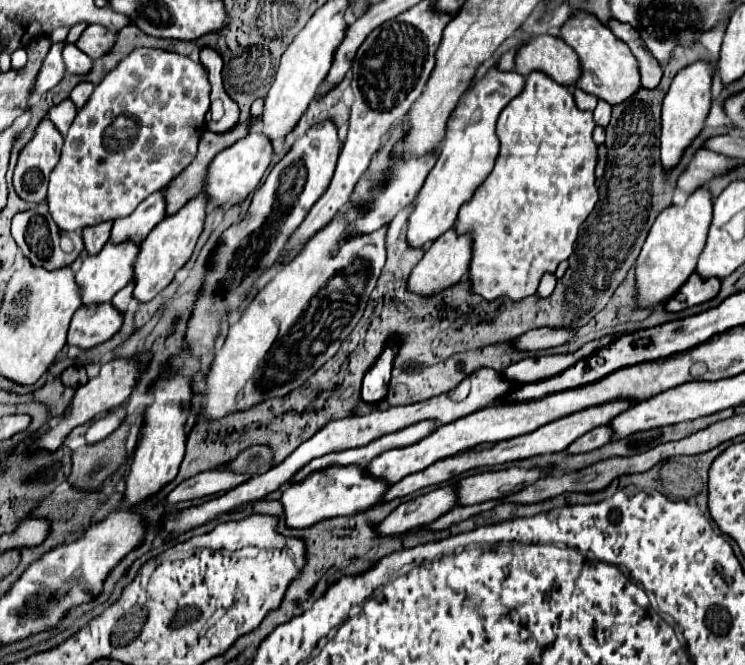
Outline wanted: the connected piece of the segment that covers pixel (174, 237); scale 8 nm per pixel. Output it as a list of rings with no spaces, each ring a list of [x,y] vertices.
[[[200,194],[198,198],[190,200],[176,216],[168,216],[164,218],[150,234],[148,240],[144,240],[144,244],[140,244],[140,252],[136,256],[136,264],[134,264],[134,292],[132,296],[138,302],[150,302],[158,292],[162,292],[172,280],[174,274],[190,260],[196,240],[204,228],[204,218],[206,218],[206,196]]]

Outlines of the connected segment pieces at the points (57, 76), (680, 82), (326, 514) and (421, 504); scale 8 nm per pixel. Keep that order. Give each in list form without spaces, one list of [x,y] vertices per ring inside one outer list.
[[[64,42],[60,44],[52,44],[46,60],[44,60],[44,68],[40,70],[40,76],[36,78],[36,88],[34,88],[34,94],[44,94],[48,90],[52,90],[64,76],[66,72],[66,66],[64,66],[64,60],[62,60],[62,48],[64,48]]]
[[[694,62],[688,68],[680,70],[664,98],[662,104],[662,136],[660,136],[660,162],[662,170],[670,172],[678,166],[684,150],[692,144],[692,140],[700,134],[704,120],[710,112],[710,64],[708,62]]]
[[[360,466],[328,468],[328,472],[314,472],[308,480],[304,480],[304,484],[288,486],[288,490],[282,494],[280,502],[284,508],[284,522],[288,528],[304,530],[328,518],[350,516],[376,504],[384,494],[384,490],[388,490],[388,486],[380,484],[380,480],[376,482],[368,480],[368,476],[364,476],[364,470]]]
[[[454,486],[438,488],[428,494],[418,496],[416,500],[400,504],[378,528],[378,536],[398,536],[406,534],[418,526],[438,520],[444,512],[454,508]]]

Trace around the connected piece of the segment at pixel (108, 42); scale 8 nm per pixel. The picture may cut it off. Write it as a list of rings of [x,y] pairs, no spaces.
[[[90,24],[82,38],[76,42],[76,46],[88,54],[92,60],[98,60],[102,58],[104,54],[108,54],[112,48],[114,48],[114,42],[116,42],[116,34],[110,32],[108,28],[100,26],[100,24]]]

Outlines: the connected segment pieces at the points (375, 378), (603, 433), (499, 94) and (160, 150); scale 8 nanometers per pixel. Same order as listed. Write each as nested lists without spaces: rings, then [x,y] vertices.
[[[390,342],[386,346],[386,350],[382,352],[382,356],[378,358],[378,362],[374,364],[374,368],[370,368],[364,376],[362,382],[362,402],[368,404],[380,404],[384,402],[386,394],[388,394],[388,382],[390,382],[390,370],[392,370],[392,360],[398,352],[398,344]]]
[[[608,426],[594,428],[592,432],[580,436],[578,440],[574,440],[574,442],[566,448],[566,454],[582,454],[582,452],[596,450],[596,448],[608,444],[608,436],[612,436],[612,432],[608,432]]]
[[[490,68],[458,102],[448,120],[446,138],[440,146],[436,166],[430,170],[408,218],[406,240],[410,248],[428,248],[434,240],[448,232],[454,226],[462,204],[472,198],[488,172],[492,172],[500,146],[496,138],[496,120],[508,102],[524,90],[524,82],[524,76],[516,72],[498,72],[496,68]]]
[[[136,48],[134,52],[130,52],[120,64],[118,68],[114,68],[96,88],[94,94],[90,96],[88,104],[78,110],[76,120],[68,132],[68,136],[64,138],[64,148],[62,148],[62,156],[60,162],[56,164],[56,168],[50,174],[50,184],[48,184],[48,208],[50,208],[50,216],[56,222],[56,226],[64,232],[80,232],[86,226],[94,226],[106,220],[116,220],[122,216],[128,216],[132,212],[132,208],[136,208],[136,204],[140,204],[140,200],[148,198],[152,192],[158,192],[160,188],[164,188],[174,176],[178,176],[196,156],[196,148],[198,148],[198,140],[204,132],[204,116],[210,108],[210,84],[206,80],[204,68],[202,64],[198,64],[198,56],[176,56],[174,52],[164,52],[164,50],[156,50],[156,48]]]

